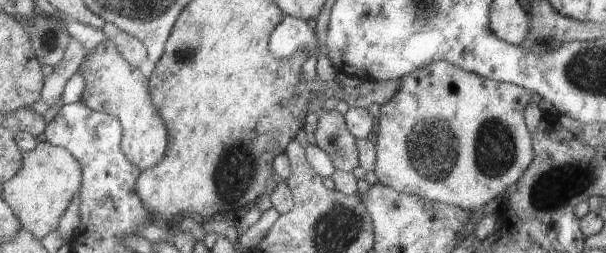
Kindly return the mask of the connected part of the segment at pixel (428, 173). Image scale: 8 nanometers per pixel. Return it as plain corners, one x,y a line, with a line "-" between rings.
444,60
430,62
412,70
400,76
397,82
395,94
392,94
387,102
380,105
379,116
375,119
376,136
373,143
376,159
372,172
383,186
392,188
398,193
411,193
428,201
450,204
472,212
483,208
487,201
495,199
497,195
503,194
504,190
517,181
527,166
530,165
531,159
534,158
534,152
532,151
529,131
524,123
523,113
525,105
530,103
532,93
526,88
513,83
483,78
481,75
460,69

